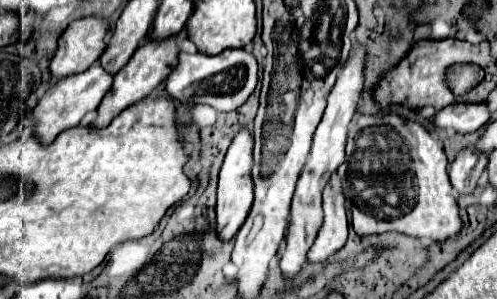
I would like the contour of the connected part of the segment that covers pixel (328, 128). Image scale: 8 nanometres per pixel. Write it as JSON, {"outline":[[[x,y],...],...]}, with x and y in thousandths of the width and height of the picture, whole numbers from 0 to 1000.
{"outline":[[[718,151],[706,171],[702,217],[678,258],[678,278],[674,278],[670,304],[662,311],[650,398],[634,431],[622,532],[618,532],[610,572],[602,585],[602,605],[598,605],[598,632],[594,632],[594,659],[590,659],[590,686],[586,686],[586,746],[581,746],[581,773],[573,786],[573,839],[565,860],[565,913],[569,913],[569,933],[577,933],[577,940],[590,940],[606,913],[606,893],[618,873],[618,839],[626,833],[626,819],[638,793],[638,773],[650,753],[650,692],[646,692],[650,666],[646,659],[650,659],[654,612],[682,565],[682,552],[694,538],[698,425],[702,425],[702,411],[718,371],[722,318],[730,298],[730,211],[734,211],[734,157]]]}

